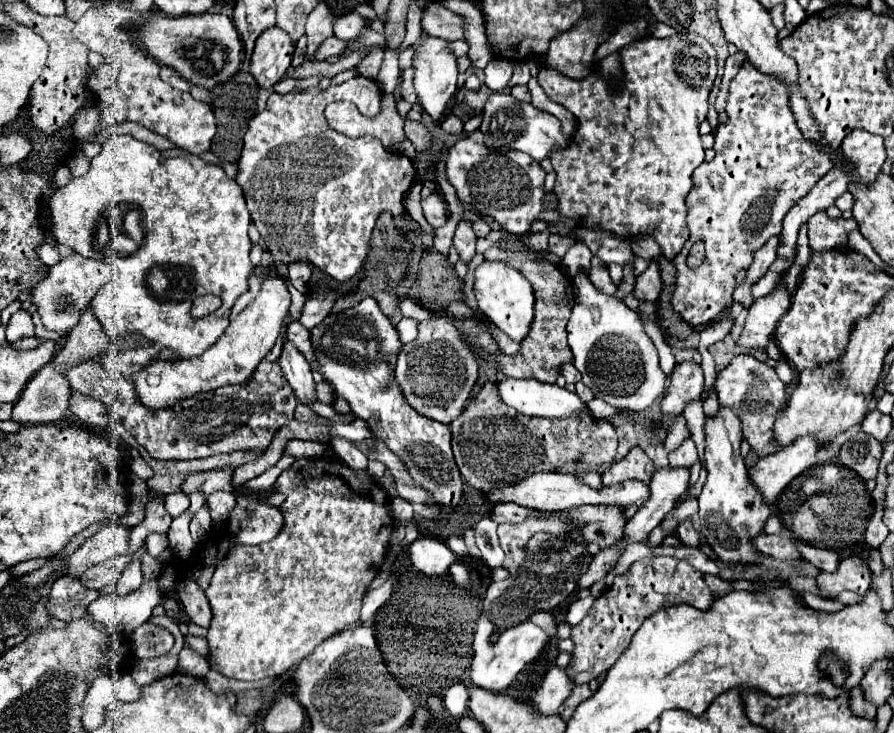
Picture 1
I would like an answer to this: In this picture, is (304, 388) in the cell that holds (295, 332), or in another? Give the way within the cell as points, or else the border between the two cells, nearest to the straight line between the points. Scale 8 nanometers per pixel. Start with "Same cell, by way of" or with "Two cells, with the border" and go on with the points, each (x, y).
Two cells, with the border (286, 337), (303, 352), (313, 371)

